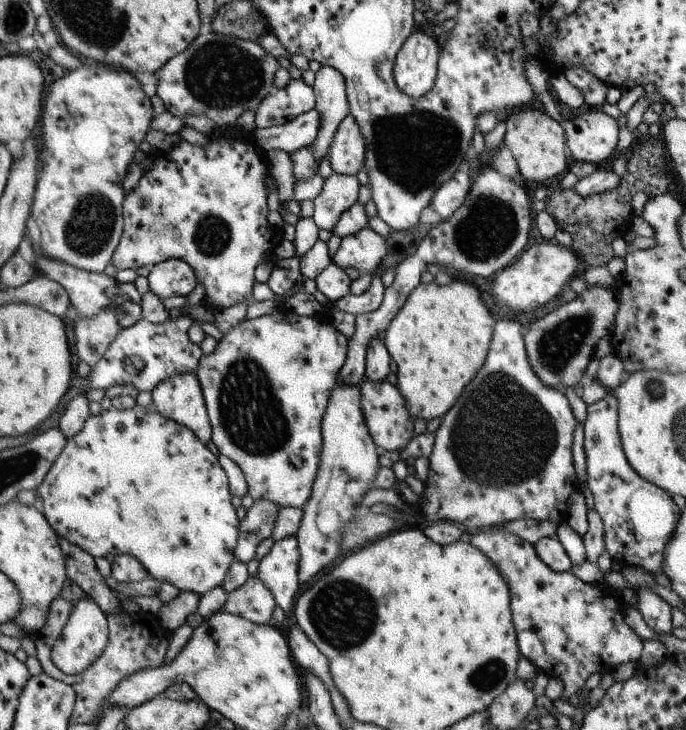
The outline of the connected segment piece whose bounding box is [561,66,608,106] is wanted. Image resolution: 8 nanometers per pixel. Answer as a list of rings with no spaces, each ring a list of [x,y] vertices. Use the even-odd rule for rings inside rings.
[[[579,66],[564,69],[561,74],[582,96],[583,102],[590,106],[603,104],[606,101],[606,93],[608,86],[601,82],[599,78],[595,78],[591,72],[587,72]]]

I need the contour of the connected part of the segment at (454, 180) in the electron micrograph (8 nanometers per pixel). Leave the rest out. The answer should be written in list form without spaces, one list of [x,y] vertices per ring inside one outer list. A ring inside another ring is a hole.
[[[457,171],[433,193],[429,207],[439,214],[441,220],[449,218],[463,204],[471,186],[471,179],[472,175]]]

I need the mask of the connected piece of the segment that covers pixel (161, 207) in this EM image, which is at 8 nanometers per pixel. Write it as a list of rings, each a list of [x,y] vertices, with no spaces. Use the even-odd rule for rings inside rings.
[[[232,126],[230,129],[220,129],[218,133],[207,138],[208,142],[205,146],[194,146],[189,144],[185,137],[179,140],[174,146],[169,147],[162,153],[154,151],[152,153],[151,168],[142,174],[137,186],[125,196],[122,202],[121,218],[123,218],[123,228],[121,232],[121,238],[113,250],[113,254],[110,258],[110,263],[115,266],[116,270],[123,270],[129,268],[129,270],[135,270],[139,266],[149,266],[154,262],[165,261],[169,259],[179,259],[185,261],[185,264],[189,265],[189,268],[193,271],[195,276],[195,284],[200,284],[204,289],[203,305],[210,307],[212,310],[219,310],[235,304],[241,304],[245,302],[248,304],[252,301],[251,288],[256,282],[253,279],[253,270],[255,266],[261,262],[263,253],[266,250],[272,248],[271,238],[273,234],[273,228],[267,223],[267,188],[265,188],[265,178],[269,175],[268,166],[265,159],[265,152],[257,146],[255,131],[242,130],[237,126]]]

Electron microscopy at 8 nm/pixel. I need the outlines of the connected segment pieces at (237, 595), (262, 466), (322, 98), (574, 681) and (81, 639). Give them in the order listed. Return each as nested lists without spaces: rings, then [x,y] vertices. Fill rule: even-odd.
[[[256,574],[255,577],[249,576],[243,585],[235,588],[235,590],[232,590],[228,595],[226,595],[223,610],[232,615],[242,616],[253,624],[270,624],[273,623],[271,611],[275,608],[275,605],[277,604],[274,601],[274,598]]]
[[[289,311],[287,314],[275,312],[271,316],[263,315],[252,320],[243,319],[239,324],[236,324],[222,335],[221,340],[216,342],[216,346],[211,354],[200,356],[195,370],[195,378],[197,378],[197,384],[201,386],[204,405],[211,427],[211,442],[217,448],[218,454],[230,458],[241,469],[246,480],[246,485],[248,486],[247,494],[251,496],[253,501],[270,500],[271,503],[279,504],[281,507],[293,506],[302,508],[309,498],[313,479],[319,466],[319,455],[322,445],[322,436],[320,433],[322,414],[328,403],[329,392],[333,390],[333,384],[336,382],[339,368],[343,366],[343,360],[345,360],[347,337],[337,332],[331,324],[319,322],[314,317],[299,316],[297,313],[293,314],[293,311]]]
[[[321,65],[314,76],[315,80],[311,86],[315,96],[313,110],[319,114],[319,130],[315,140],[309,144],[309,154],[313,156],[315,166],[319,166],[329,149],[337,125],[349,115],[349,106],[345,98],[343,76],[335,68]]]
[[[501,528],[495,532],[472,532],[465,538],[473,547],[489,557],[507,583],[518,651],[547,677],[557,677],[561,680],[563,700],[567,700],[571,694],[578,694],[580,686],[593,673],[603,674],[625,662],[632,665],[637,663],[643,640],[623,621],[624,608],[617,596],[605,596],[595,585],[581,582],[569,571],[558,573],[551,570],[537,558],[534,546],[529,541],[513,536]]]
[[[91,599],[75,600],[60,635],[51,641],[50,660],[66,675],[84,671],[101,654],[108,639],[108,624],[100,606]]]

